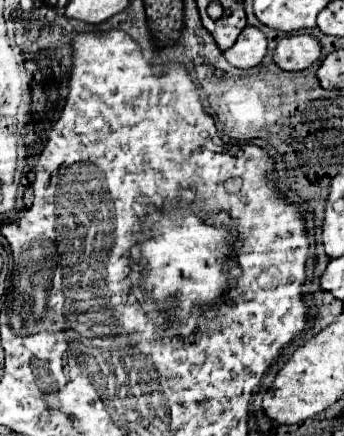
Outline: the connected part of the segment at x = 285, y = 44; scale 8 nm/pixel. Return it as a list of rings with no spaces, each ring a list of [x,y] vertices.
[[[311,35],[283,37],[273,51],[273,61],[283,71],[303,71],[313,63],[317,63],[319,57],[321,45]]]

